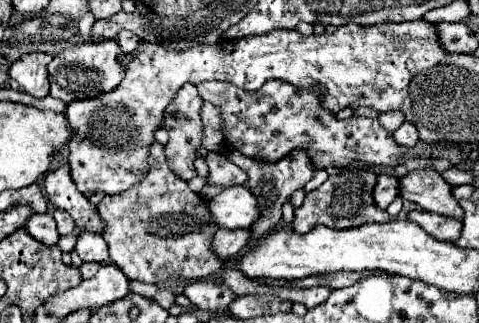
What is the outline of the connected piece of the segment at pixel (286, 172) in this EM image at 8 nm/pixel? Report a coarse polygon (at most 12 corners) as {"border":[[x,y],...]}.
{"border":[[293,150],[275,164],[239,152],[227,158],[249,174],[261,218],[251,238],[265,238],[281,222],[287,196],[313,178],[311,158]]}

